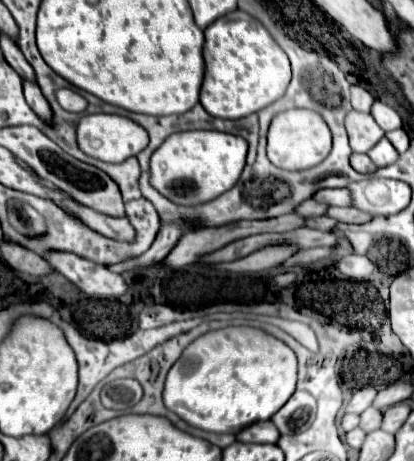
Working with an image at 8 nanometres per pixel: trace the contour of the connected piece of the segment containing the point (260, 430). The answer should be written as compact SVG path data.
M271 420L255 422L241 432L237 432L239 442L255 442L255 444L275 444L279 440L279 430Z

